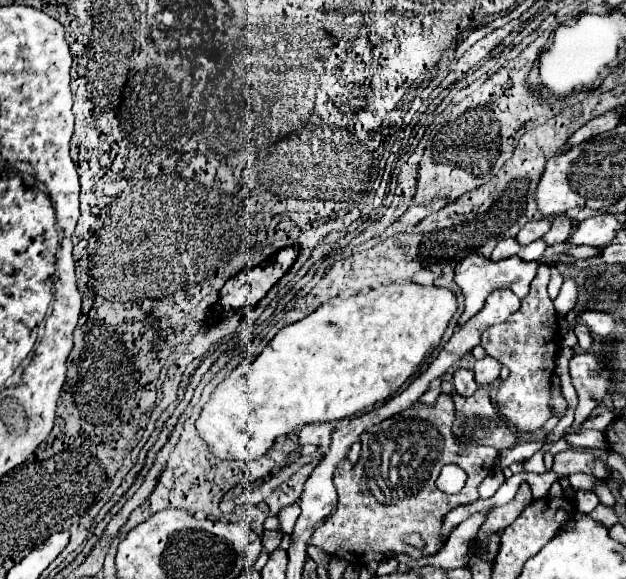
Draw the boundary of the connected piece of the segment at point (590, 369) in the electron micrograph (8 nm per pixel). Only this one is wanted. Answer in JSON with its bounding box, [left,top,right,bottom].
[570,354,610,432]

